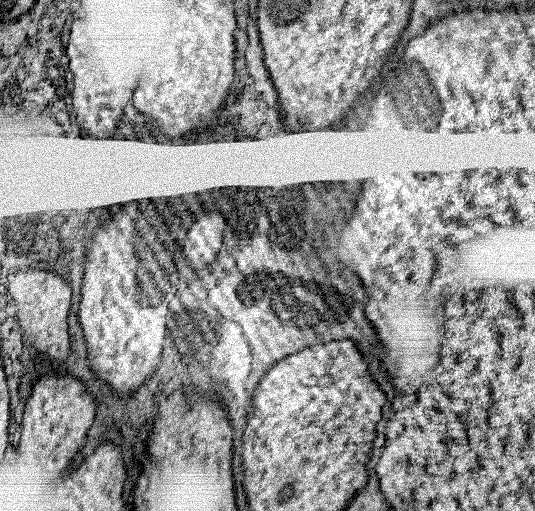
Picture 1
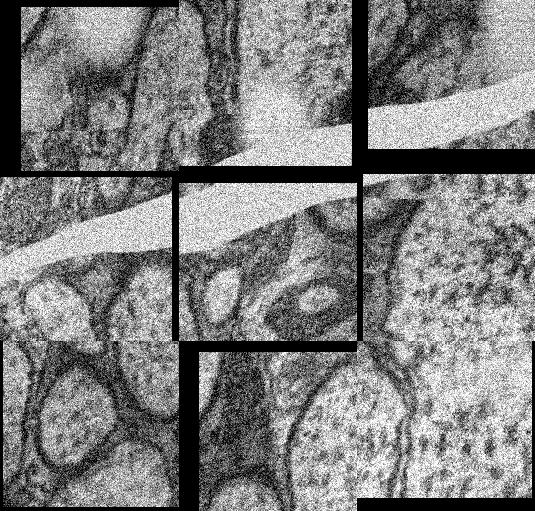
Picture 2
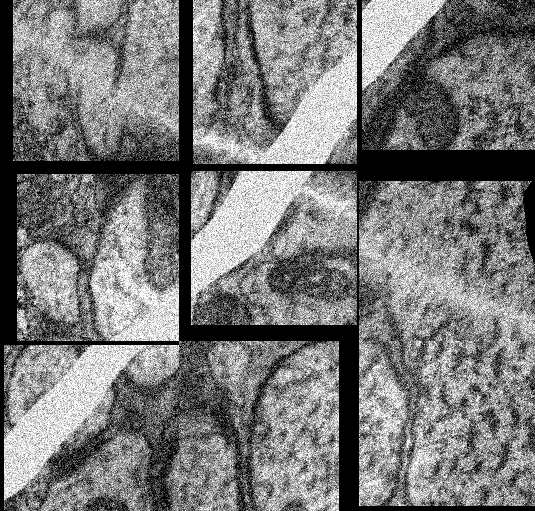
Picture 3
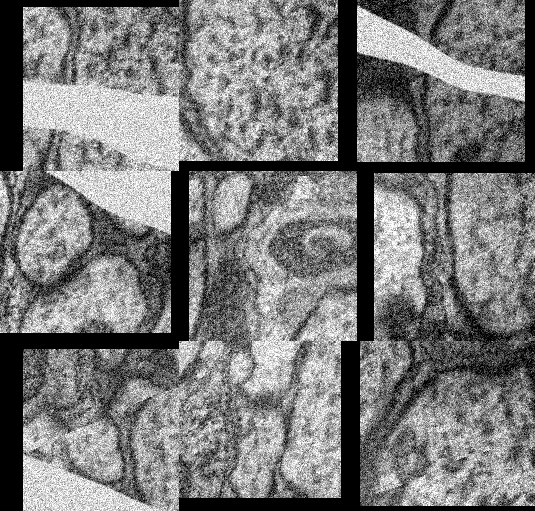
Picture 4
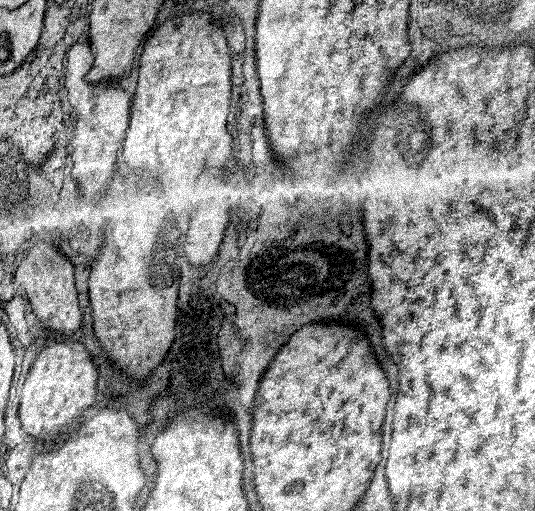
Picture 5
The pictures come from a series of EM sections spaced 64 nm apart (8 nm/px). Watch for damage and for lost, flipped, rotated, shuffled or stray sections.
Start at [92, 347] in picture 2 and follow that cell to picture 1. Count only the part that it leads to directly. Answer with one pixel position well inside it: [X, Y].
[43, 299]

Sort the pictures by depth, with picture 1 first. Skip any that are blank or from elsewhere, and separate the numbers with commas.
1, 3, 5, 4, 2

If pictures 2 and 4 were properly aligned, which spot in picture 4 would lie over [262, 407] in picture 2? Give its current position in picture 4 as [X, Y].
[405, 1]

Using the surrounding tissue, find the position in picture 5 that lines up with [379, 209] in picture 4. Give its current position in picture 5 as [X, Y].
[190, 50]

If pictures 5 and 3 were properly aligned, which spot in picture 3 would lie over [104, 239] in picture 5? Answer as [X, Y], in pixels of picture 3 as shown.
[107, 238]

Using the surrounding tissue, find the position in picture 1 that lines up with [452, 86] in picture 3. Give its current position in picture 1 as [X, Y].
[434, 75]

